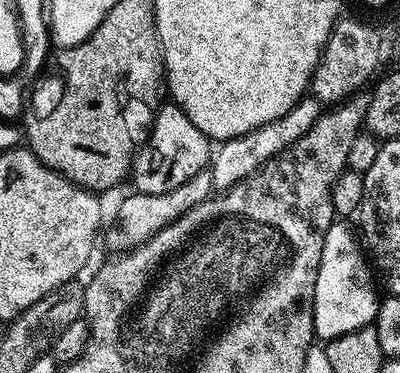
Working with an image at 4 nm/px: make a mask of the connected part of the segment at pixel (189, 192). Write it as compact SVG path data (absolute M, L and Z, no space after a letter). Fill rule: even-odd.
M206 171L192 175L188 183L180 183L180 187L172 191L164 191L160 195L130 191L130 194L119 203L118 210L115 211L114 218L110 221L110 226L108 226L109 221L105 226L107 247L115 249L113 252L118 255L130 252L137 245L142 245L148 239L152 239L152 235L168 227L176 219L180 219L180 215L192 211L192 207L196 207L202 201L207 201L214 192L214 184L209 172Z

